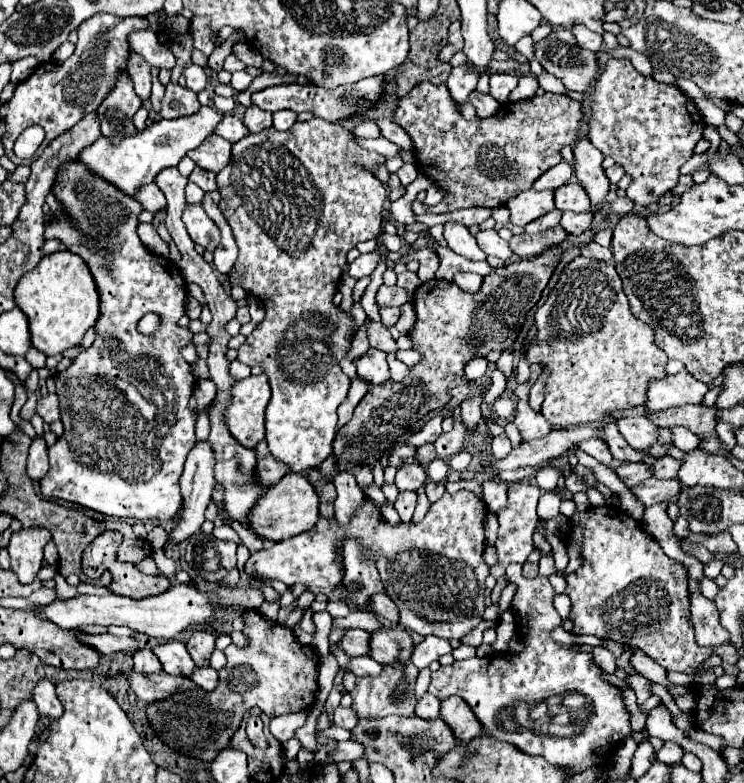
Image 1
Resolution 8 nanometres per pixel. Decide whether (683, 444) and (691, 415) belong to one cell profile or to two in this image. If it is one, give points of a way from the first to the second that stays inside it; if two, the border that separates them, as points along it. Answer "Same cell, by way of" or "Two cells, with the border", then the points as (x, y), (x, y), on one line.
Two cells, with the border (667, 427), (680, 425), (696, 434), (699, 438), (697, 449)

